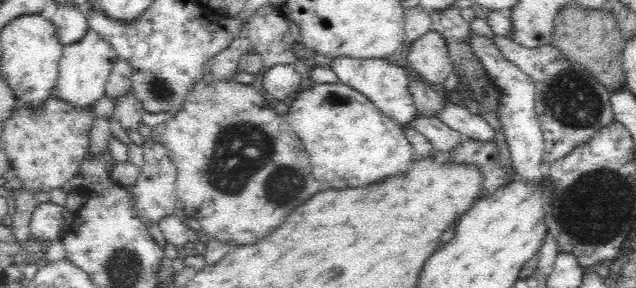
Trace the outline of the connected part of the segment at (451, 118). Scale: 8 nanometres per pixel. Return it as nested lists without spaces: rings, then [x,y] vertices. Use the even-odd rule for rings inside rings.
[[[444,101],[439,113],[435,113],[436,119],[450,127],[461,135],[459,144],[468,140],[493,141],[494,129],[481,117],[473,115],[468,109],[458,103]]]

